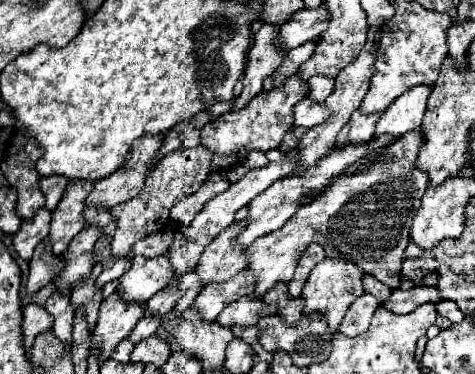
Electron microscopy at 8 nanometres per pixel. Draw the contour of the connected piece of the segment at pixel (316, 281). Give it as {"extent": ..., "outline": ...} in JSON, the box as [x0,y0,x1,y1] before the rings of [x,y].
{"extent":[302,258,364,332],"outline":[[[324,258],[318,266],[314,266],[314,270],[310,272],[310,278],[304,286],[304,292],[302,292],[302,296],[306,300],[304,312],[312,312],[312,310],[322,312],[326,316],[330,330],[336,332],[348,306],[354,302],[354,298],[364,294],[362,276],[364,276],[364,272],[358,270],[358,266],[354,266],[352,262],[342,262],[338,258]]]}

